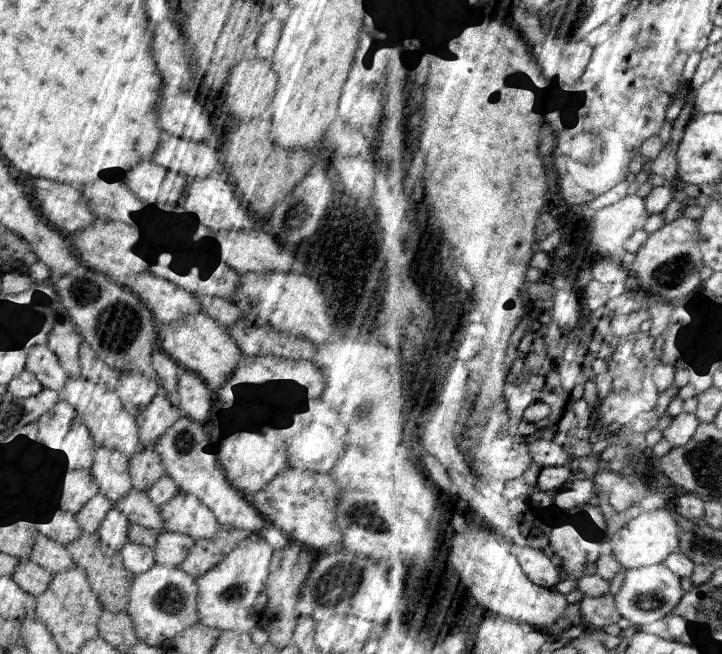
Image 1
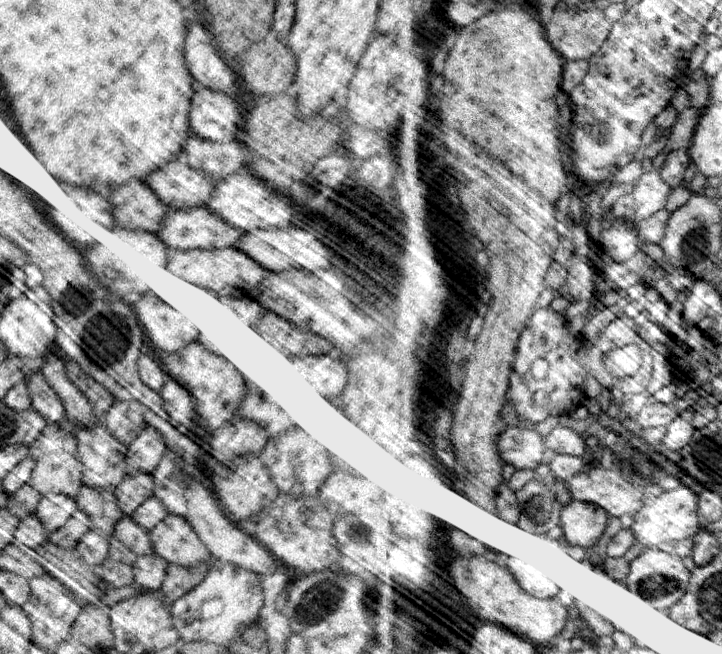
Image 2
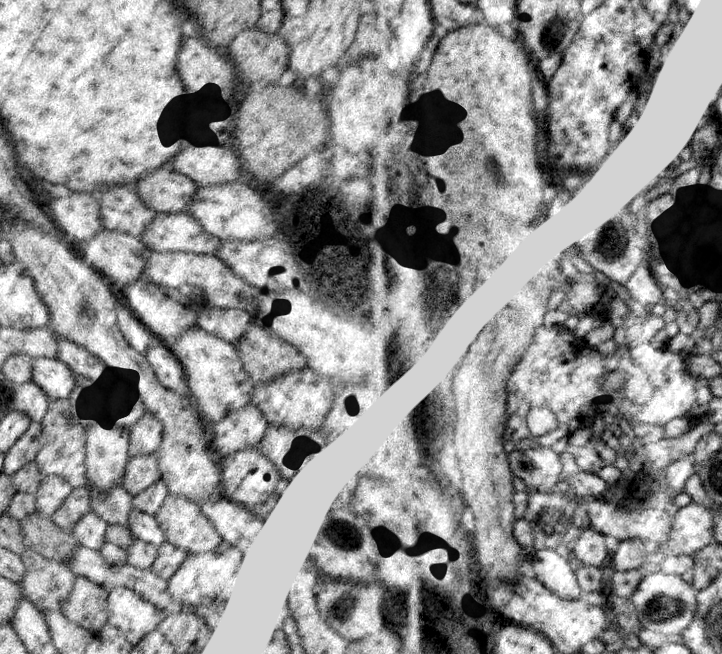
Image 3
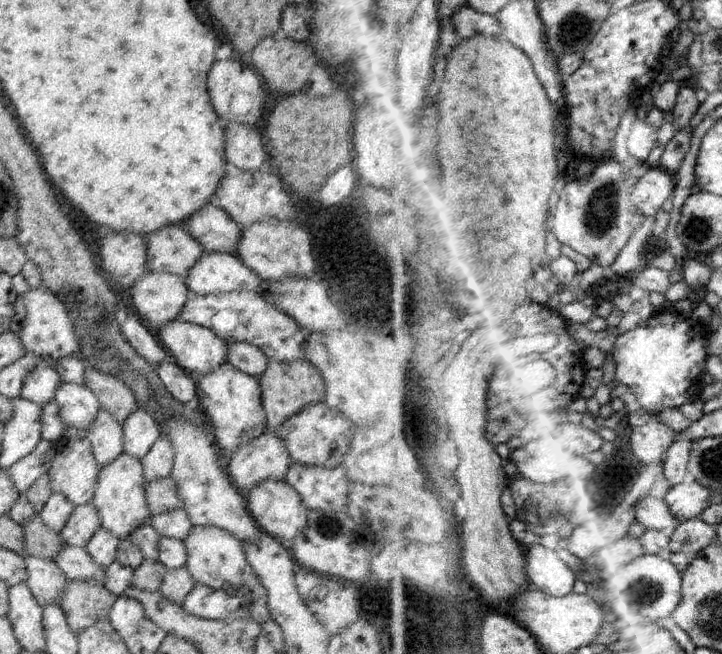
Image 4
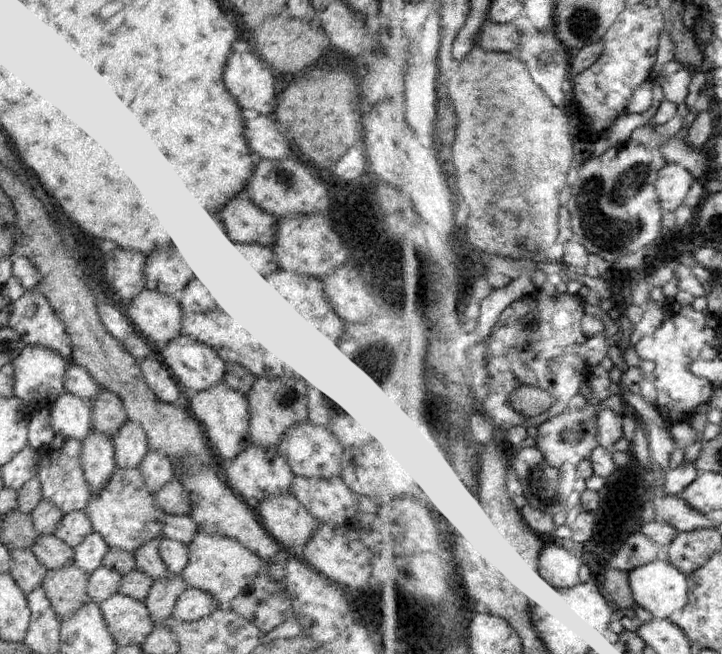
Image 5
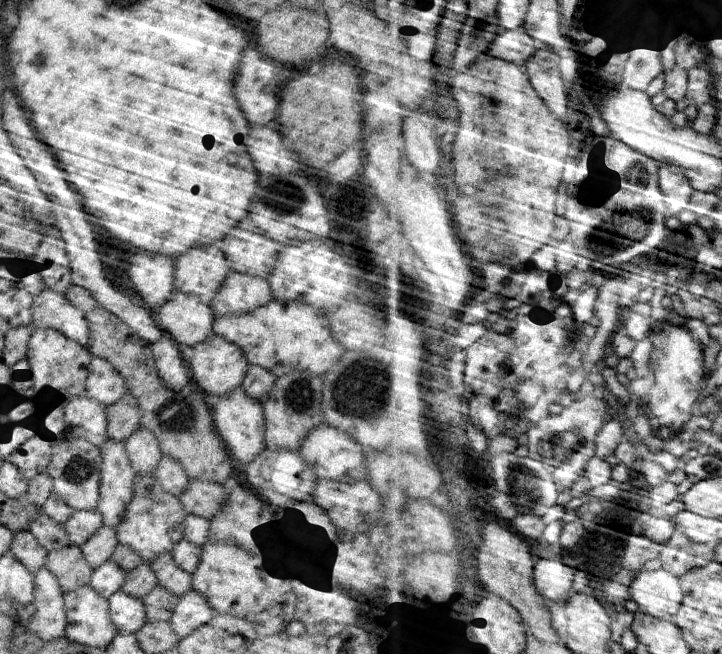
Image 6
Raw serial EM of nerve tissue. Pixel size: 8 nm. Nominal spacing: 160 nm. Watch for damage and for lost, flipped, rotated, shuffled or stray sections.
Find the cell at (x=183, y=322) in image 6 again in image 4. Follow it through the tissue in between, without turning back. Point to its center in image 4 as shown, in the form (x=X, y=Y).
(x=160, y=297)

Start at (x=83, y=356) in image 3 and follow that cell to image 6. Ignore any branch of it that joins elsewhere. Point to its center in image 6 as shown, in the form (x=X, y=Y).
(x=123, y=416)

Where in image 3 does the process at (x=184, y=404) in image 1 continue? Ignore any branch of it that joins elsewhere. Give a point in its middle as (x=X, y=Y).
(x=167, y=367)

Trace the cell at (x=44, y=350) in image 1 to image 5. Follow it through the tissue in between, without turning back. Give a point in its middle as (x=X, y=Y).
(x=71, y=415)

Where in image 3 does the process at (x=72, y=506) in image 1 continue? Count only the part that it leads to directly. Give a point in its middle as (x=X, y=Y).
(x=54, y=491)

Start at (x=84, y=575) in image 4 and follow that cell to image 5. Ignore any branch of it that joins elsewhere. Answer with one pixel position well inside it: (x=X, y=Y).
(x=55, y=554)

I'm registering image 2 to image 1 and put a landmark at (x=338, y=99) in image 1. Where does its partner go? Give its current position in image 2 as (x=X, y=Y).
(x=347, y=86)

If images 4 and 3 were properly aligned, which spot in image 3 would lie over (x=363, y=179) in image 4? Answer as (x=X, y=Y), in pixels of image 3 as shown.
(x=344, y=160)

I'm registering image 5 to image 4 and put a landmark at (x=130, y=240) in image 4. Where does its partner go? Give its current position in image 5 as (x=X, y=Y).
(x=115, y=244)

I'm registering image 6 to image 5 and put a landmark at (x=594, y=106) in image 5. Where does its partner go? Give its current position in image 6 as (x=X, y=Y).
(x=590, y=109)

